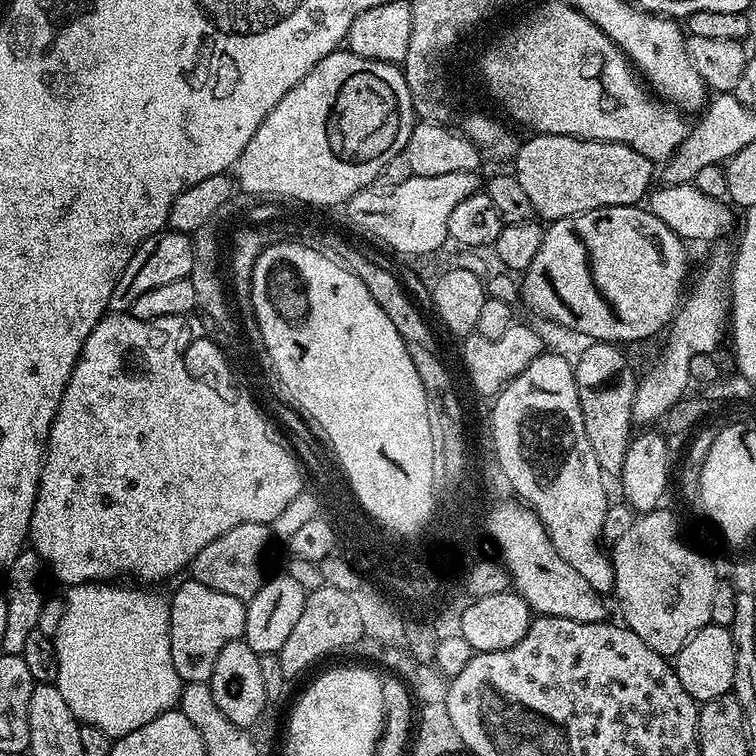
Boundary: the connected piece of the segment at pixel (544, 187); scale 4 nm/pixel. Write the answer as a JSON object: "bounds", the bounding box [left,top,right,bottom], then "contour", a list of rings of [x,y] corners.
{"bounds":[514,134,654,222],"contour":[[[543,134],[529,135],[529,140],[519,145],[514,157],[514,175],[530,197],[533,213],[541,221],[551,222],[567,216],[576,216],[580,212],[589,212],[610,206],[639,205],[646,193],[653,187],[652,168],[654,161],[638,154],[625,144],[606,142],[605,140],[579,140],[573,136],[546,136]]]}

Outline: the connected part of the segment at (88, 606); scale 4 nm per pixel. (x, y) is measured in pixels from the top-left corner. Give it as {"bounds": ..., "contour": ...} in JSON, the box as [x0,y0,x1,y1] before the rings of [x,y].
{"bounds":[54,582,182,738],"contour":[[[89,582],[87,584],[74,584],[67,589],[64,602],[62,622],[58,622],[58,630],[54,637],[56,657],[58,658],[58,678],[56,687],[62,692],[63,698],[70,706],[81,725],[89,724],[102,730],[107,736],[119,738],[130,734],[130,730],[138,730],[138,726],[146,726],[146,722],[154,722],[158,714],[171,712],[179,705],[182,681],[178,670],[174,670],[174,658],[170,658],[170,618],[168,617],[169,601],[152,592],[139,592],[136,588],[115,588],[112,582]]]}

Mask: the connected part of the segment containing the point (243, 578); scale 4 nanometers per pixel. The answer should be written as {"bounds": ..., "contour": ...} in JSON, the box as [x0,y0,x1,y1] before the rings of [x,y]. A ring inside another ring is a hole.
{"bounds":[190,522,274,602],"contour":[[[246,522],[242,526],[234,526],[234,530],[226,530],[210,546],[206,546],[192,560],[190,565],[191,579],[202,586],[210,586],[214,590],[222,590],[222,594],[230,594],[245,602],[254,598],[264,584],[264,559],[268,556],[268,543],[273,543],[274,536],[269,525],[258,522]]]}

